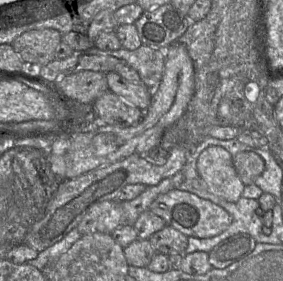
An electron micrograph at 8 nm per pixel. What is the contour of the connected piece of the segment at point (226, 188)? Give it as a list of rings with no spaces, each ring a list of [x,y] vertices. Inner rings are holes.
[[[209,146],[198,158],[197,171],[211,193],[228,202],[237,202],[245,185],[237,174],[232,158],[225,148]]]

